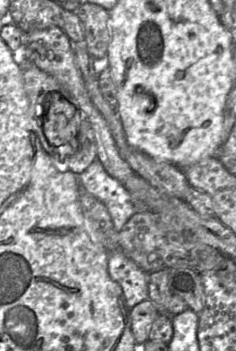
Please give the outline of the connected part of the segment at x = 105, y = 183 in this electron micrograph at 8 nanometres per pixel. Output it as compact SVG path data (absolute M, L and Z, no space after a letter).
M99 159L78 175L79 183L108 209L115 230L120 231L127 221L139 213L126 188L110 176Z

